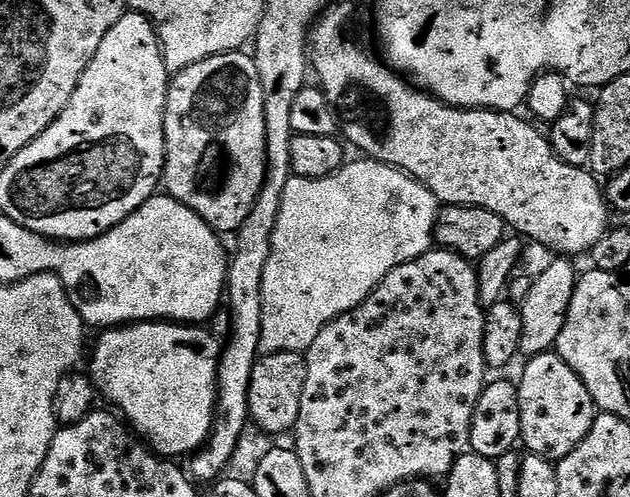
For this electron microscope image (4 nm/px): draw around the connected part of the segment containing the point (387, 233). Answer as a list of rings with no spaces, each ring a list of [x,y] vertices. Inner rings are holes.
[[[360,159],[361,161],[350,160],[342,165],[338,173],[330,178],[320,177],[319,179],[303,179],[293,177],[287,183],[287,191],[283,193],[283,207],[279,209],[279,223],[275,223],[275,235],[271,243],[271,259],[267,261],[267,271],[263,275],[263,331],[261,332],[261,353],[292,353],[304,354],[319,339],[319,331],[327,327],[345,313],[351,312],[359,307],[379,287],[379,283],[395,267],[403,267],[403,263],[411,263],[419,259],[435,245],[435,234],[439,224],[439,202],[430,189],[423,187],[414,177],[409,177],[403,170],[396,169],[390,165],[384,165],[382,161],[372,159]],[[329,184],[333,184],[333,217],[329,214]]]

